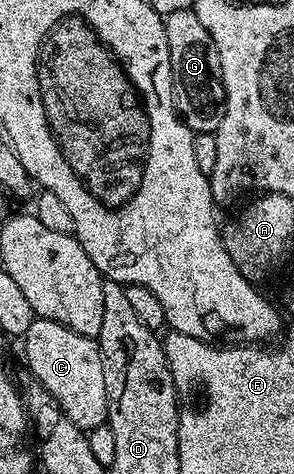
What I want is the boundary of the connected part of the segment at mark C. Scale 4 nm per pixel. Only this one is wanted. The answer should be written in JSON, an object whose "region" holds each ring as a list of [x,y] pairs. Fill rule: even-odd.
{"region":[[[35,317],[32,328],[24,335],[26,342],[26,362],[29,373],[33,374],[46,391],[60,404],[60,408],[81,430],[89,431],[103,425],[107,421],[106,385],[104,384],[104,364],[98,343],[88,336],[80,336],[80,332],[72,332],[72,328],[64,328],[64,324],[56,324],[47,318]]]}

